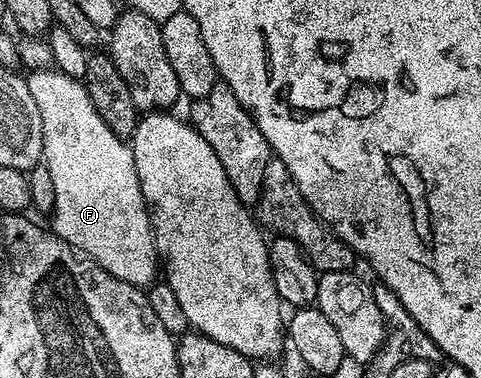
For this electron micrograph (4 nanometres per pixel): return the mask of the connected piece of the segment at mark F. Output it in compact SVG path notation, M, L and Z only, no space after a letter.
M33 71L27 80L31 95L35 95L35 107L39 107L39 119L43 119L43 162L51 171L55 185L52 232L71 243L73 248L81 250L96 265L103 266L115 275L115 279L123 279L138 287L154 284L159 277L157 244L153 238L153 225L149 222L149 208L145 206L145 196L139 187L132 144L115 135L115 131L99 119L95 103L91 103L84 84L78 78L60 71Z

